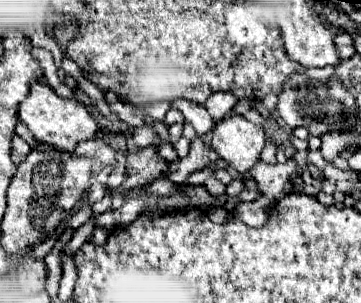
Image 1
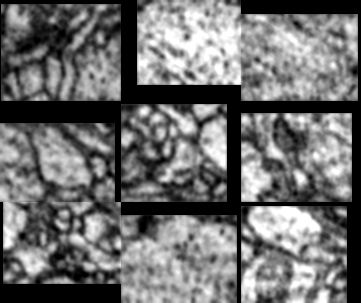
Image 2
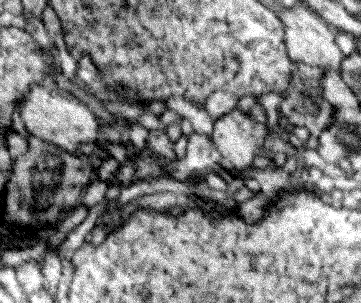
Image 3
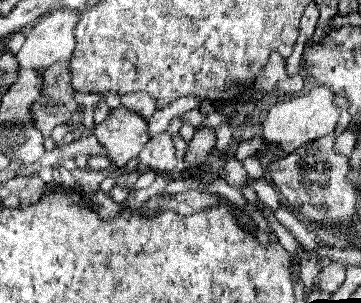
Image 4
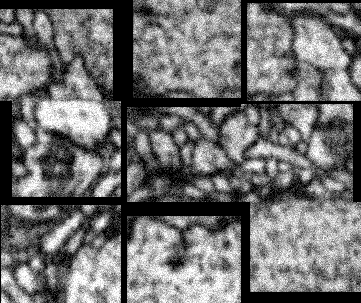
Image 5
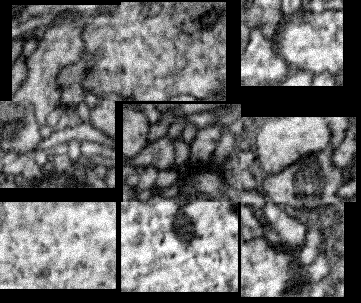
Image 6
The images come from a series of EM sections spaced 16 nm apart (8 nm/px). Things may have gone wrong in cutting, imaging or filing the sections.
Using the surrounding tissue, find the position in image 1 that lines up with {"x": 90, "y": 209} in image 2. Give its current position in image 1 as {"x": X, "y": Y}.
{"x": 328, "y": 128}

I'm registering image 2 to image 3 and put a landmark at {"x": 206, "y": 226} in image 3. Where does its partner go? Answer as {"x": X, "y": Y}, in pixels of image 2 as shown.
{"x": 222, "y": 7}

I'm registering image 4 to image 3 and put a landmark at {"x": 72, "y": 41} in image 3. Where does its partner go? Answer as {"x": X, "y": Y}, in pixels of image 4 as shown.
{"x": 288, "y": 41}

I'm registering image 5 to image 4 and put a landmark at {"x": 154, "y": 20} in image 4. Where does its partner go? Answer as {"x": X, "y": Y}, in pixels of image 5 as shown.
{"x": 219, "y": 16}

